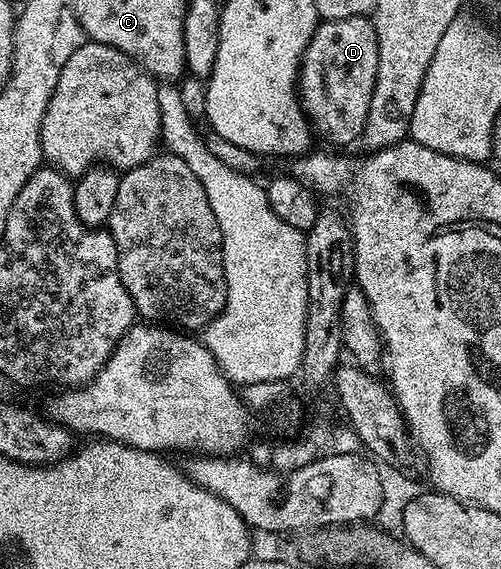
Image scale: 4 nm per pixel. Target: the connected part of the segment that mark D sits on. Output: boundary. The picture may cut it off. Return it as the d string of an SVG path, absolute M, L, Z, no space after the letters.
M366 16L325 20L315 29L313 38L299 64L299 100L311 127L331 144L355 144L363 133L365 118L369 118L369 102L377 82L377 30Z

